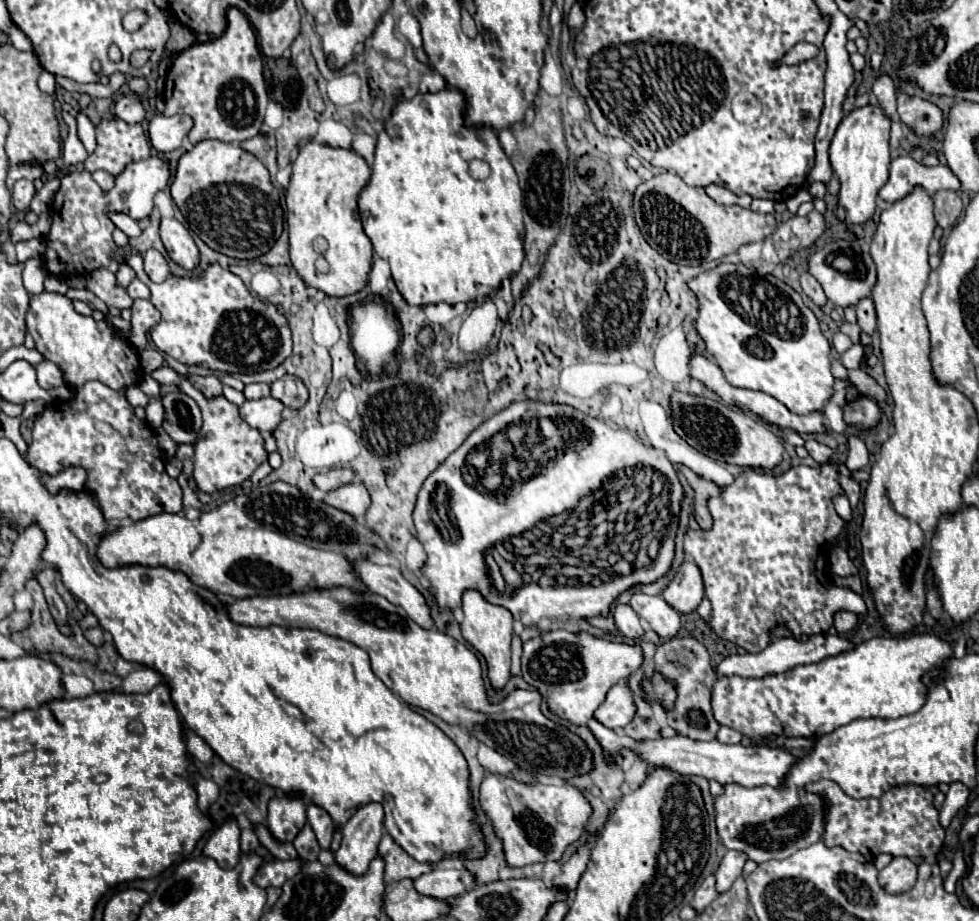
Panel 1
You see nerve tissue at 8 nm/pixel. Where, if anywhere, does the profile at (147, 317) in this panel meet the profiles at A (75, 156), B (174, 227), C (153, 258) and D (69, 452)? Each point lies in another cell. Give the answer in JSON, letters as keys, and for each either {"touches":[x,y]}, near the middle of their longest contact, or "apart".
{"A":"apart","B":"apart","C":"apart","D":"apart"}

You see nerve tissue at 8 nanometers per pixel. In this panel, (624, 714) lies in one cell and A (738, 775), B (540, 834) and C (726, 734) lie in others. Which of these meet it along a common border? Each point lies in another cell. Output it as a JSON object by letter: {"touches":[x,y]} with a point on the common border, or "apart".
{"A":{"touches":[605,724]},"B":"apart","C":"apart"}

